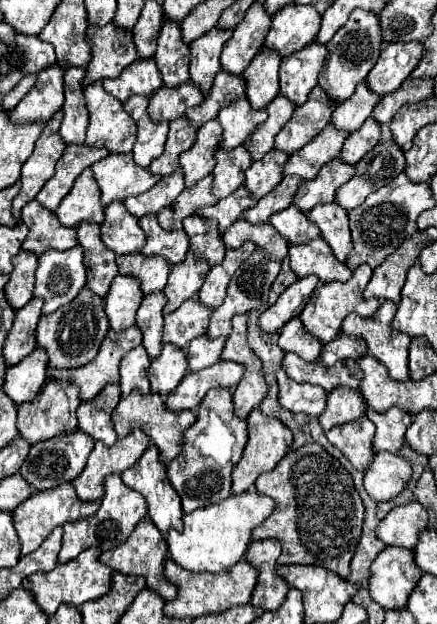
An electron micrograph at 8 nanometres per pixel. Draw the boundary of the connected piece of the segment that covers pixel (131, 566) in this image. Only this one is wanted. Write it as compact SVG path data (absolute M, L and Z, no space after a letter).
M142 519L136 529L132 531L132 535L116 549L110 549L110 551L104 551L100 555L100 561L108 567L112 567L114 571L118 573L126 573L126 575L142 575L146 579L146 587L154 593L158 593L164 601L170 601L174 599L176 595L176 587L166 583L164 575L162 575L162 563L164 563L164 557L166 557L166 541L162 537L162 533L148 521L148 519Z

